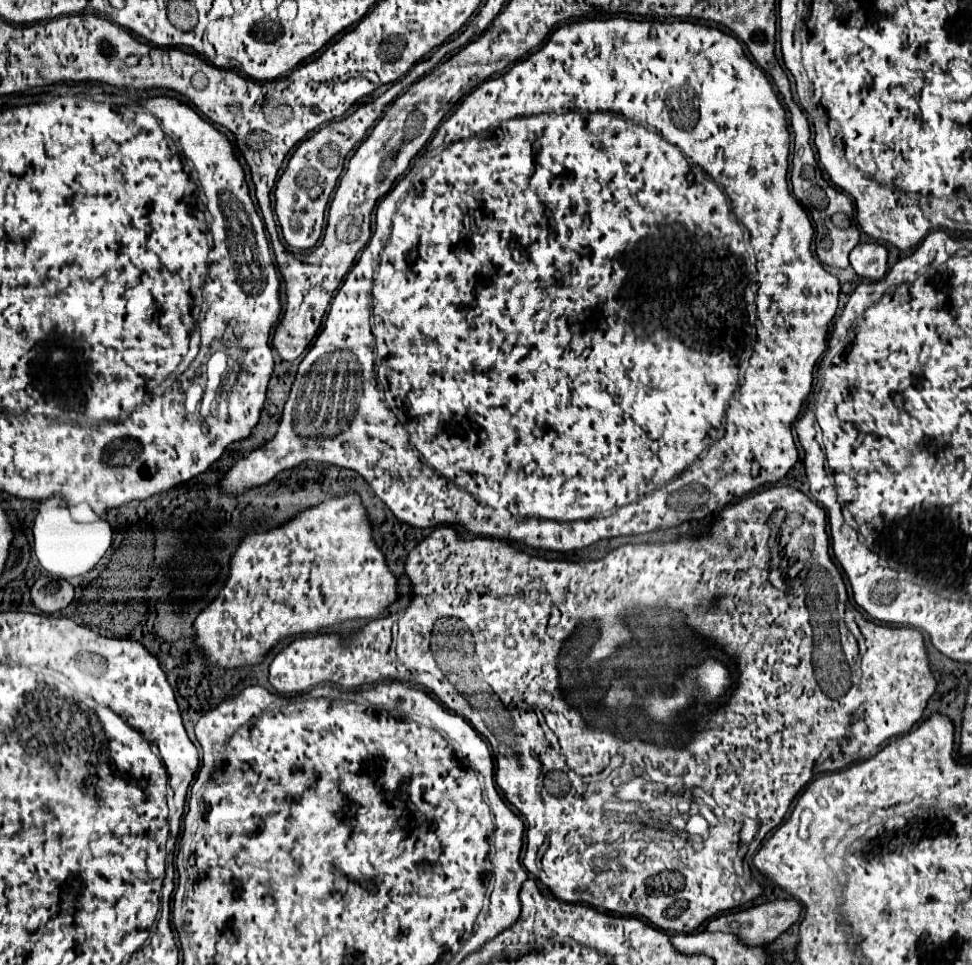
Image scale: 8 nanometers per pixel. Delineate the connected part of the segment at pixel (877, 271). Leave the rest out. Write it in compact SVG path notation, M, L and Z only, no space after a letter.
M860 243L850 253L850 265L860 277L880 279L888 269L888 251L880 243Z

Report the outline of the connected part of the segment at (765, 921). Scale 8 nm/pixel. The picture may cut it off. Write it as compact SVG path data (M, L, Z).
M776 899L764 905L756 905L738 913L728 913L714 917L708 923L708 931L722 931L722 933L736 933L744 943L748 945L762 945L762 943L772 943L778 939L786 929L790 929L802 915L802 903L796 899Z

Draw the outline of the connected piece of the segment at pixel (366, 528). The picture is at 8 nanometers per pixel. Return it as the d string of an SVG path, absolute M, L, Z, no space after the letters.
M356 493L332 497L330 501L300 513L288 525L268 533L252 533L242 539L230 561L230 577L218 599L194 621L196 645L214 667L254 665L284 637L334 627L348 619L376 619L398 599L396 579L382 551L374 545L372 527Z

